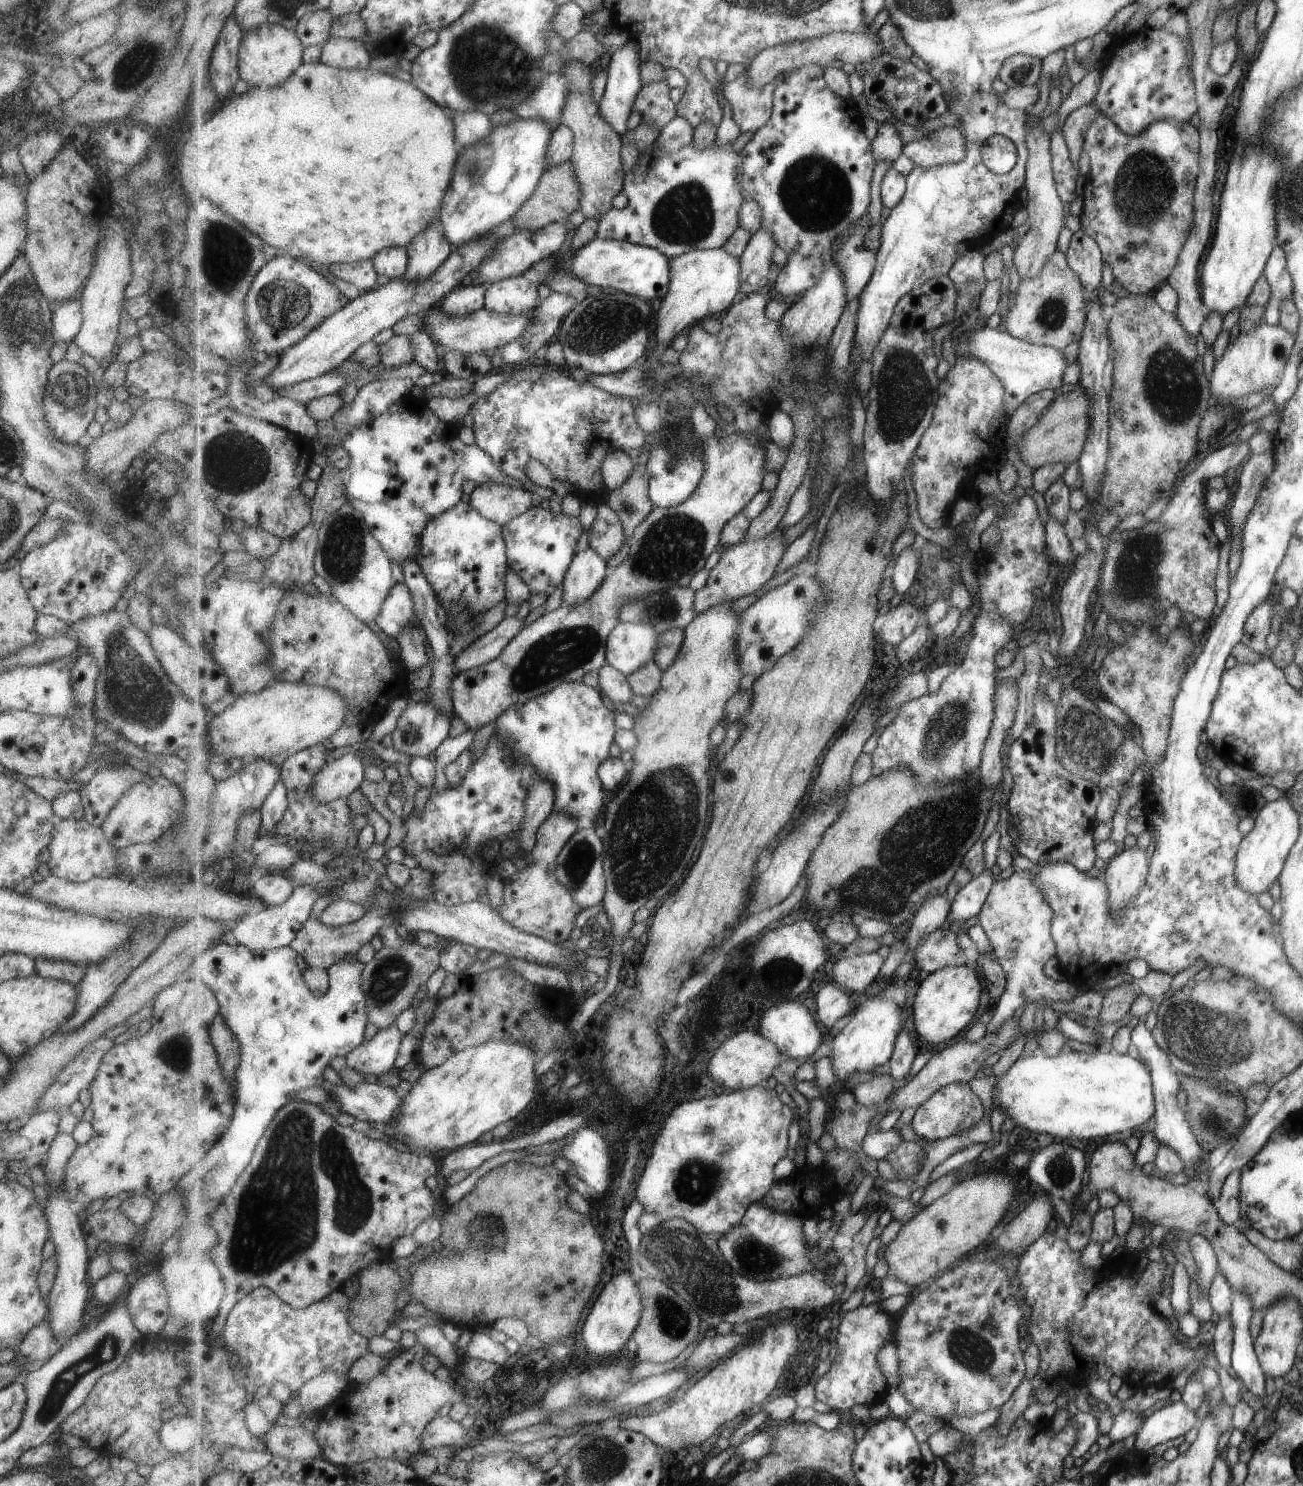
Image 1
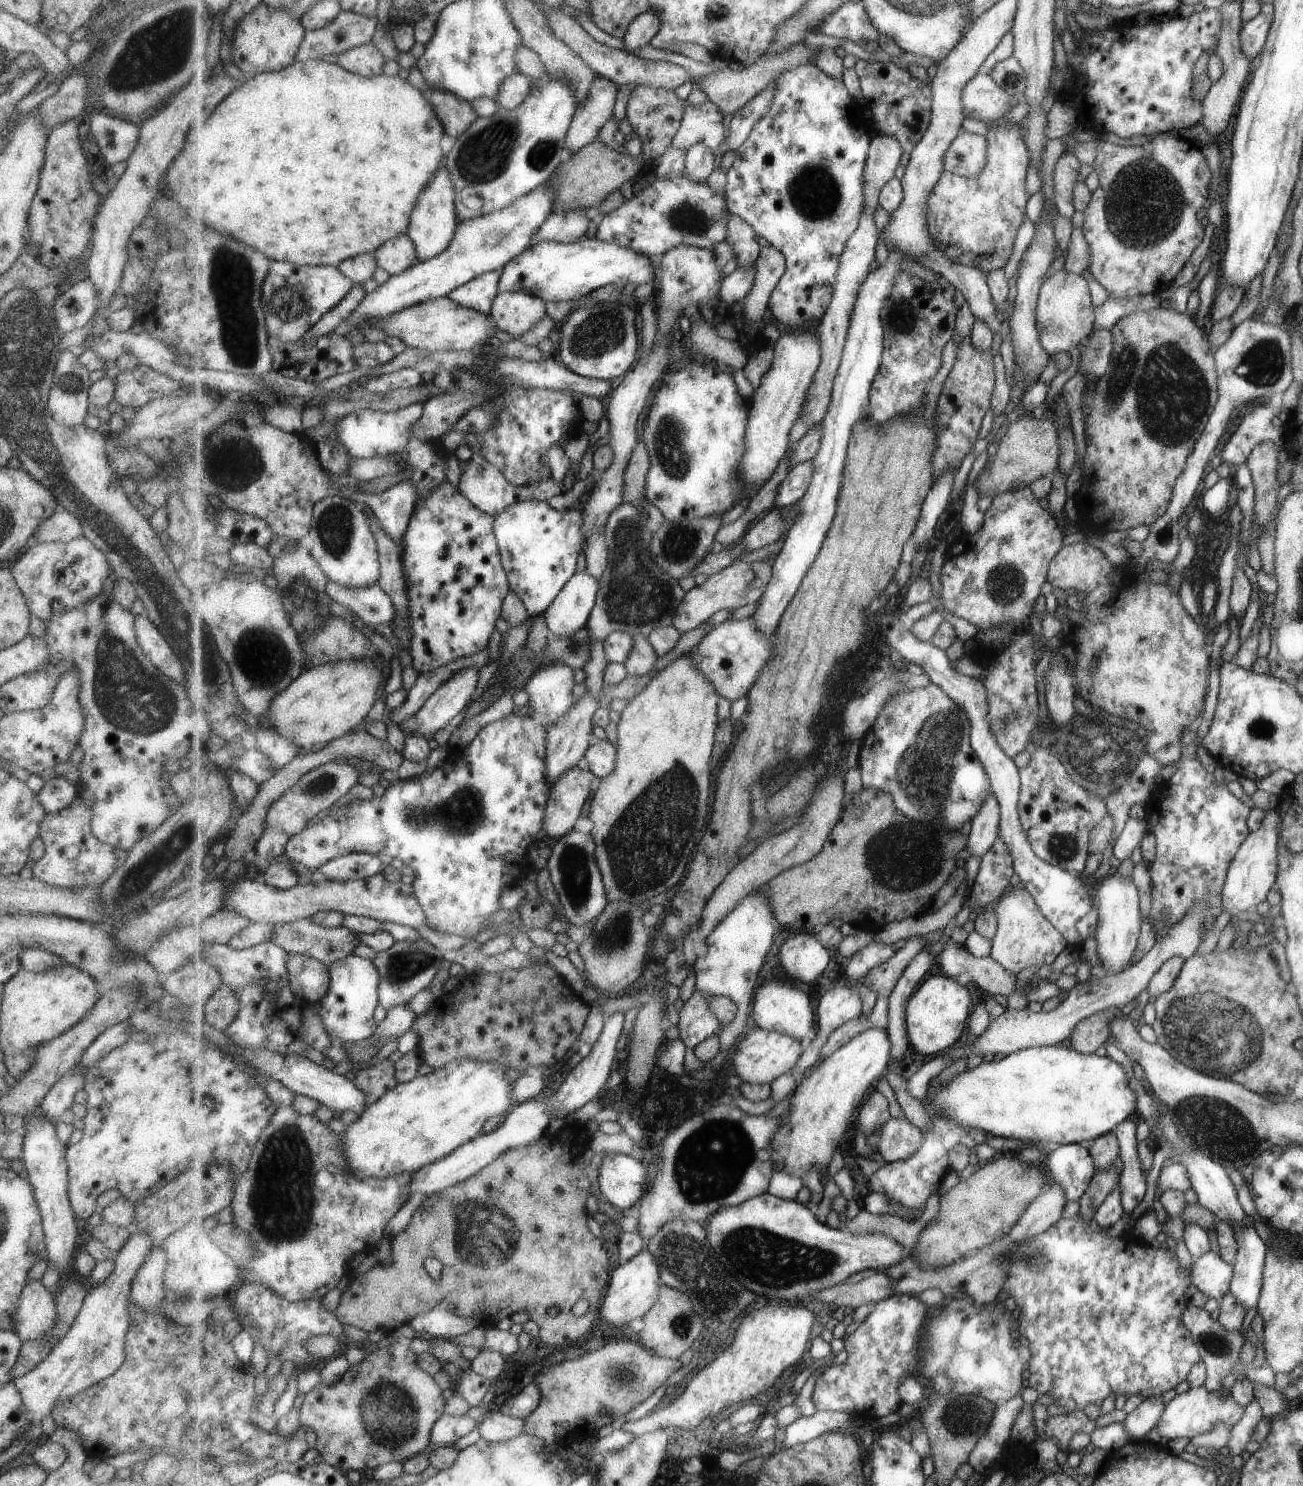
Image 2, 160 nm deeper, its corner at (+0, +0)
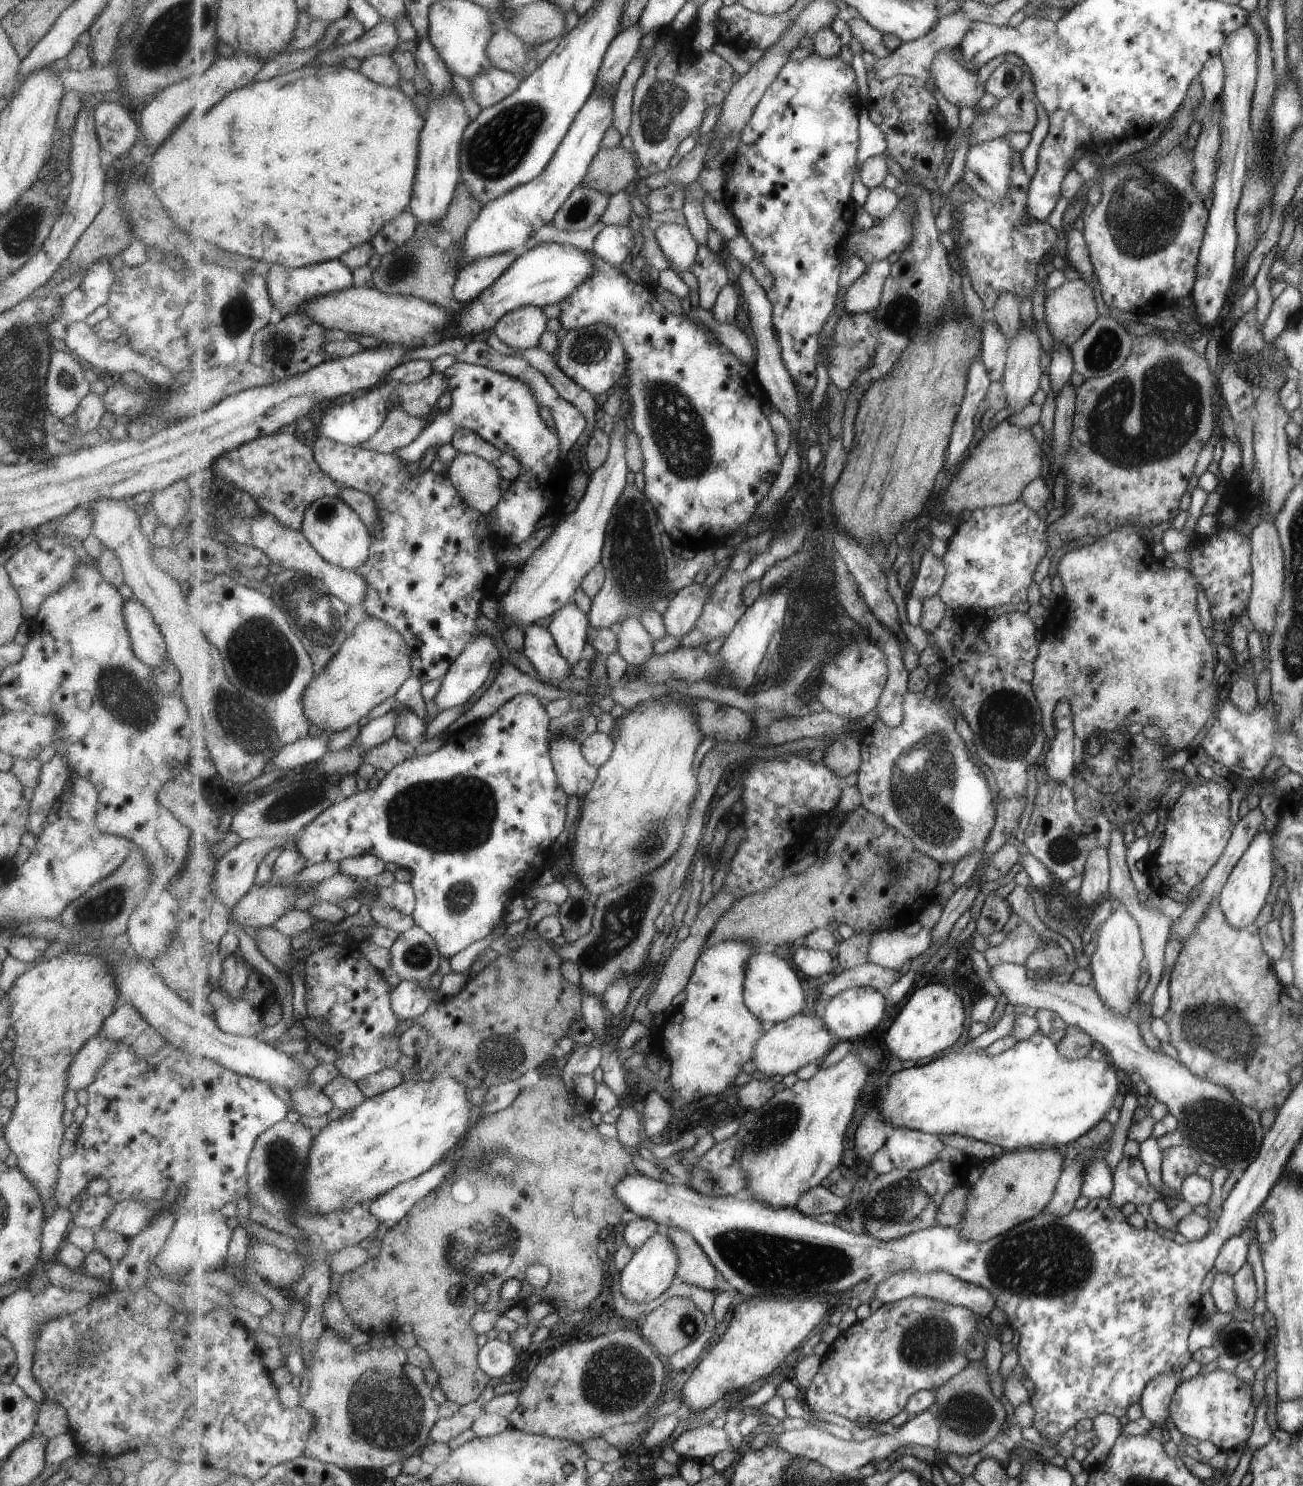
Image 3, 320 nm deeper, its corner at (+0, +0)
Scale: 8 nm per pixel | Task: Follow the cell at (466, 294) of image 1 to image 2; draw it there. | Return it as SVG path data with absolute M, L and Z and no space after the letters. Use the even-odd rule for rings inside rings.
M489 271L452 290L448 296L457 304L489 315L498 295L502 271Z

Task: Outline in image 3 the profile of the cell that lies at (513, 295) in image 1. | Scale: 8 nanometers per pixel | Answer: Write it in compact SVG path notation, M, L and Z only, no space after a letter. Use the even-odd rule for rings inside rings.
M525 305L501 317L493 332L497 333L504 343L523 352L539 346L549 319L544 308Z

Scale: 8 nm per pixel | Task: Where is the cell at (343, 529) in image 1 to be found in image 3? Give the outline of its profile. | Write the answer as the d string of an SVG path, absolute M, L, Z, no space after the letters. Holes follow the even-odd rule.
M339 496L323 497L310 504L302 531L322 556L336 565L358 572L358 568L369 558L372 543L369 527L360 514Z

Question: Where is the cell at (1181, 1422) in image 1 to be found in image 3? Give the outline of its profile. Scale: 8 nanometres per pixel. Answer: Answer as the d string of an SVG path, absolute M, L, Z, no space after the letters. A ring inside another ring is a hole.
M1214 1369L1209 1373L1196 1373L1191 1378L1181 1381L1172 1394L1168 1414L1175 1428L1183 1435L1196 1438L1197 1442L1208 1440L1219 1451L1230 1454L1235 1446L1245 1442L1251 1434L1251 1424L1253 1424L1253 1412L1255 1406L1251 1404L1251 1390L1245 1386L1243 1381L1238 1379L1234 1371Z

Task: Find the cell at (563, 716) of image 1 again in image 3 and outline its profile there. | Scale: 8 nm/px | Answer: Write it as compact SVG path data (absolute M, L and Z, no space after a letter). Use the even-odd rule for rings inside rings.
M541 622L529 625L525 636L523 653L545 682L549 678L565 678L567 674L572 674L573 667L561 654L549 627L545 628Z

